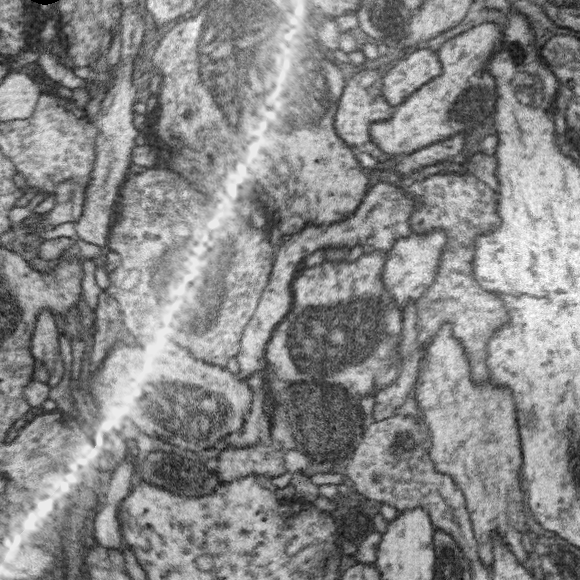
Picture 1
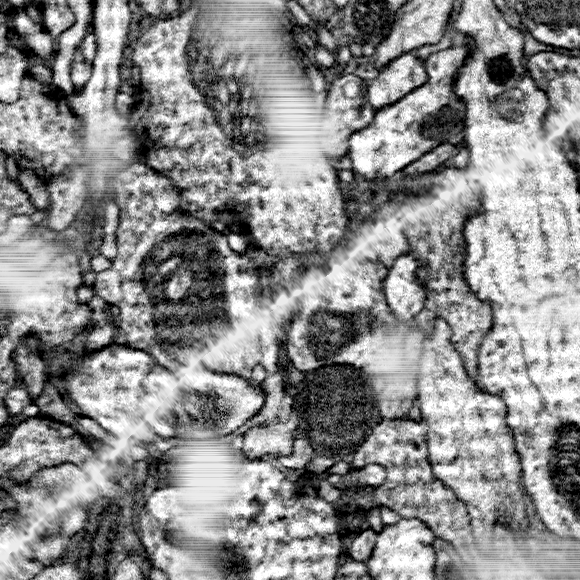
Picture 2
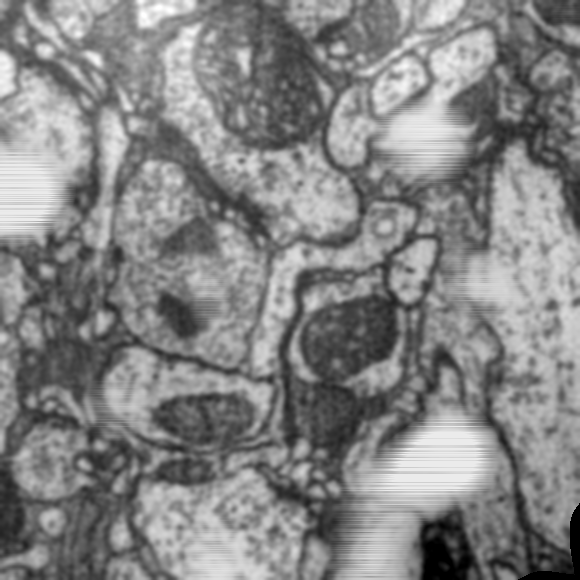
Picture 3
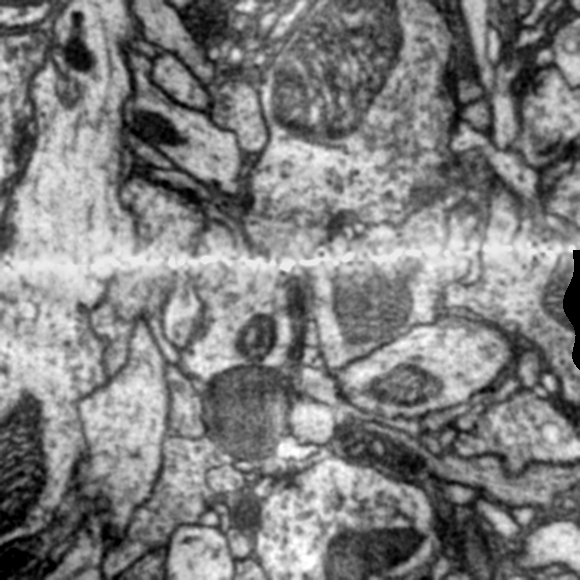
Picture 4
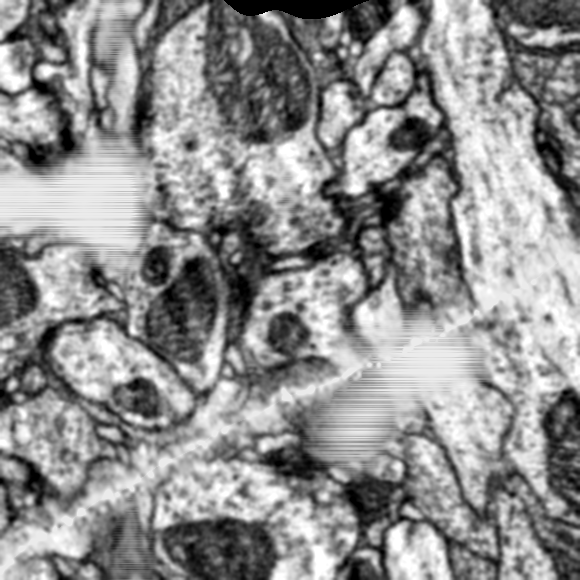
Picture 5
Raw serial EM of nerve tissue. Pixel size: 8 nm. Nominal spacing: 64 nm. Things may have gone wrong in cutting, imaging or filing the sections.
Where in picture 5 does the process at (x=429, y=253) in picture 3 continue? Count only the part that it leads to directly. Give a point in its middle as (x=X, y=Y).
(x=379, y=322)

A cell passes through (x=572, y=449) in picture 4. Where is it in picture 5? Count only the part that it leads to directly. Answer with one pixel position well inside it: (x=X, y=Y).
(x=61, y=442)

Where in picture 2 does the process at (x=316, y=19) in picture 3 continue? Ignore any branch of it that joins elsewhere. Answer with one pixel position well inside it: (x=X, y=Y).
(x=320, y=7)

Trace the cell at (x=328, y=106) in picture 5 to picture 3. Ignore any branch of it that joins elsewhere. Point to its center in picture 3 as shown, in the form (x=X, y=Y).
(x=351, y=124)

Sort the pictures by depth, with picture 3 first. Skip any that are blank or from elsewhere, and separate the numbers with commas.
3, 1, 2, 4, 5

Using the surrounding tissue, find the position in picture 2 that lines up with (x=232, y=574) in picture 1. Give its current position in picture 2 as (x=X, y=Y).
(x=246, y=548)

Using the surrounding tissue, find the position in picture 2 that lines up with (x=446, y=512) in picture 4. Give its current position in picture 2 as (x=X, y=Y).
(x=139, y=508)

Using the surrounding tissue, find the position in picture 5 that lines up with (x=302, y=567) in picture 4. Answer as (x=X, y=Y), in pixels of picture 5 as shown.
(x=296, y=558)

